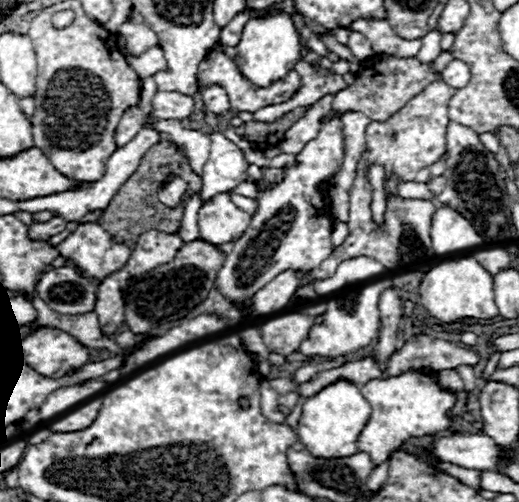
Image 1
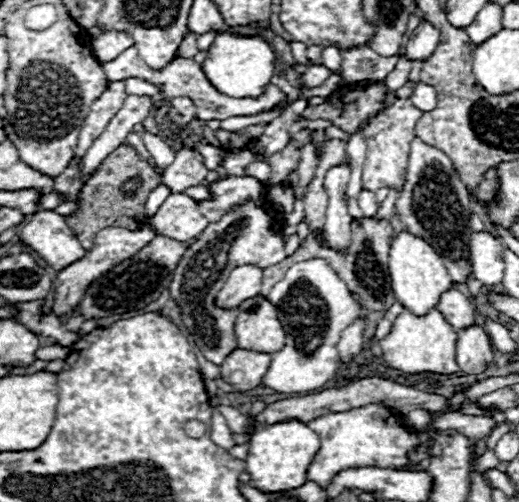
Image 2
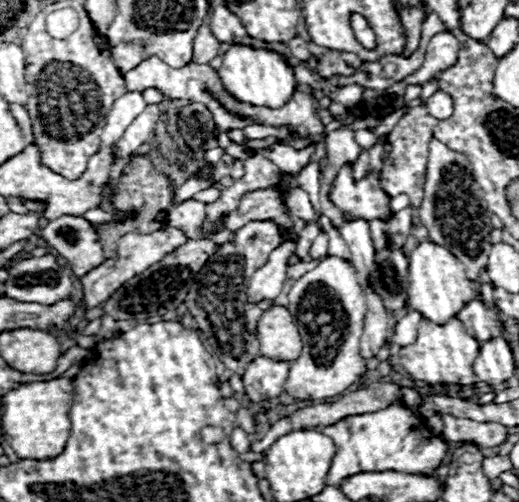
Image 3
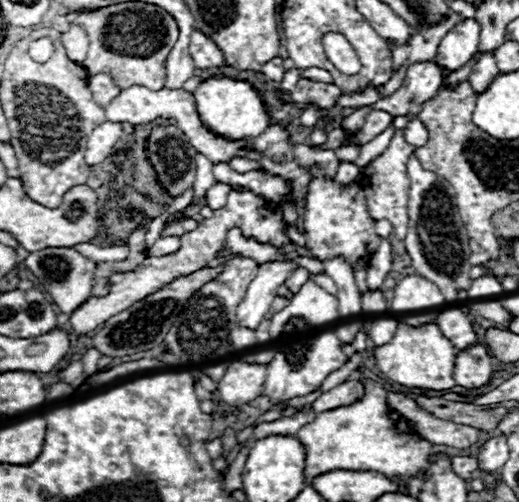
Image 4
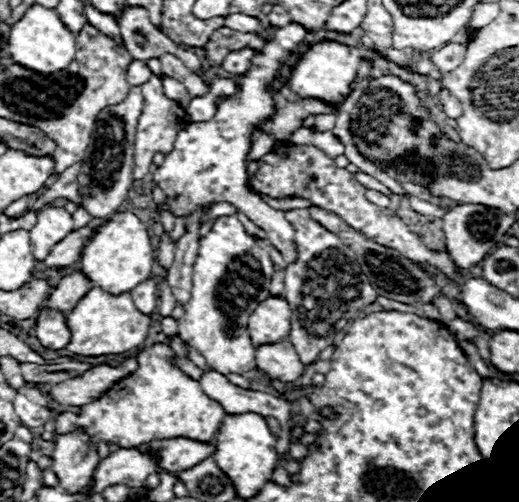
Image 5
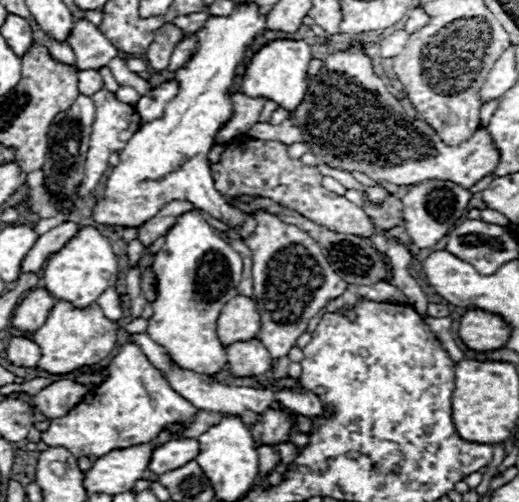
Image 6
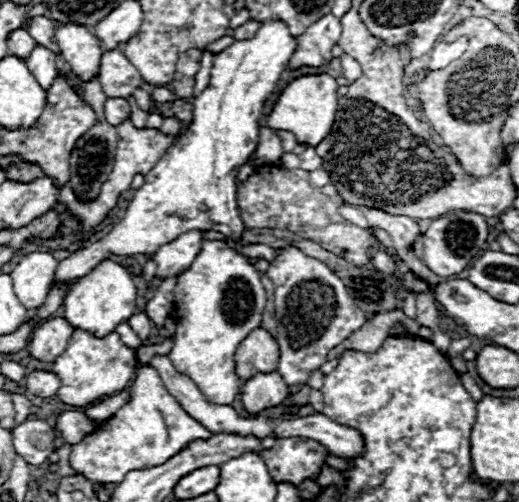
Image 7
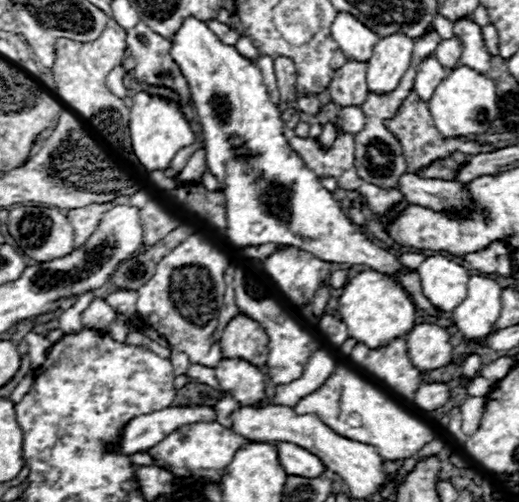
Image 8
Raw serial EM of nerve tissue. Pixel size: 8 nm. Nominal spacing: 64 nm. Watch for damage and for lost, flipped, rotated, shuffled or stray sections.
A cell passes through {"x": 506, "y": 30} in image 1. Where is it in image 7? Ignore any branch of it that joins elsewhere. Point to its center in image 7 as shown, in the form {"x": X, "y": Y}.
{"x": 8, "y": 95}

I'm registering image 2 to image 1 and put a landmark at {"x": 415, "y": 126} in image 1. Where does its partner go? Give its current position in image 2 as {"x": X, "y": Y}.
{"x": 382, "y": 143}

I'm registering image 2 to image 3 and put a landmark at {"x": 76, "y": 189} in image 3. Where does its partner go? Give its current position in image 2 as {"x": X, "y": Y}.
{"x": 55, "y": 186}

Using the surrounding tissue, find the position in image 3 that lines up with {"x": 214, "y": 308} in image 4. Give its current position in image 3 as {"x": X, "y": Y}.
{"x": 231, "y": 276}

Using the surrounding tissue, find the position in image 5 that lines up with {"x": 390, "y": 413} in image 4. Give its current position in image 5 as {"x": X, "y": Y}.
{"x": 131, "y": 378}

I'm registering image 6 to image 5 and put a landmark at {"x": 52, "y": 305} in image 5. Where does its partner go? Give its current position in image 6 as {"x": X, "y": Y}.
{"x": 20, "y": 319}

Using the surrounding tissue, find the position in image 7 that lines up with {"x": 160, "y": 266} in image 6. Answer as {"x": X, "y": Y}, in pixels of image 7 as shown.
{"x": 180, "y": 293}

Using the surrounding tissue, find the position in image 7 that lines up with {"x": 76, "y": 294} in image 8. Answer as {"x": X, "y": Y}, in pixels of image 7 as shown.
{"x": 421, "y": 307}

